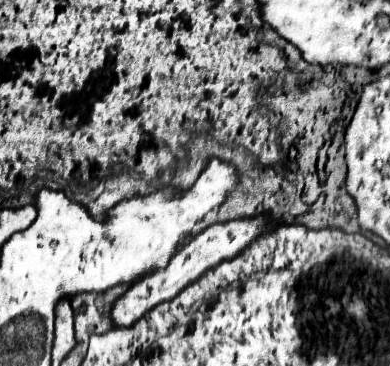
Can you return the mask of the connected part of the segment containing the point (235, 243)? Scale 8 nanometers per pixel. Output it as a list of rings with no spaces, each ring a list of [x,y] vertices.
[[[260,213],[254,217],[240,217],[224,223],[214,223],[208,229],[204,229],[200,235],[196,235],[172,261],[168,263],[168,269],[162,269],[160,273],[152,273],[144,277],[142,281],[134,283],[122,297],[118,297],[110,307],[110,321],[112,327],[132,327],[144,313],[148,313],[152,307],[156,307],[162,301],[174,299],[184,287],[198,281],[206,271],[220,265],[222,261],[230,261],[238,257],[246,247],[250,247],[258,237],[276,231],[284,221],[278,221],[272,217],[272,213]]]

